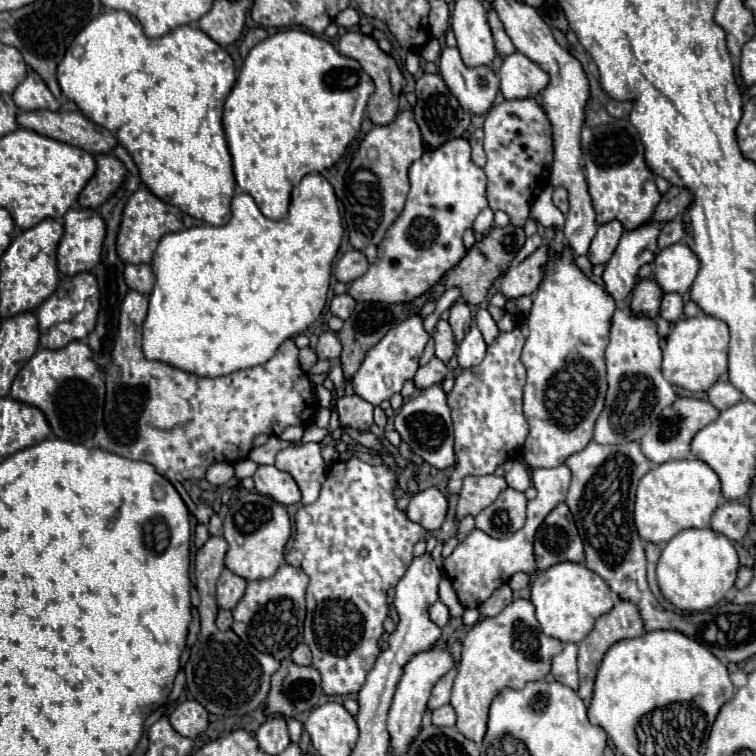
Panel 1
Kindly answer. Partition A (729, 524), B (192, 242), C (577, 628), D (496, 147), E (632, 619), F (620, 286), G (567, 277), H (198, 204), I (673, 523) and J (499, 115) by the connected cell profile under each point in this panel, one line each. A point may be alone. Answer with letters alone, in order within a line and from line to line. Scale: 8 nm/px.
A
B
C
D J
E
F
G
H
I

